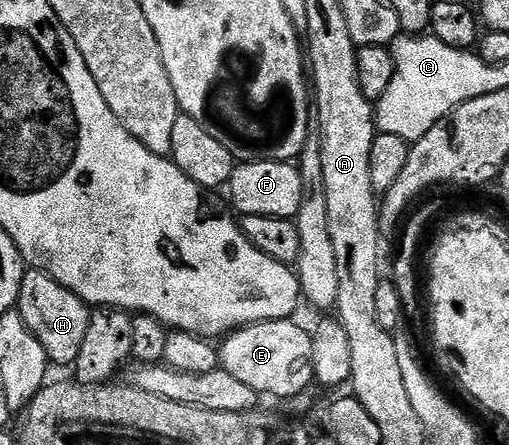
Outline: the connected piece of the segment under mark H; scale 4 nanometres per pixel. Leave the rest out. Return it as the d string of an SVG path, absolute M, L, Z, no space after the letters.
M28 270L22 278L22 290L16 308L34 338L42 342L42 350L46 350L53 365L75 365L78 350L82 350L82 342L86 339L86 326L90 326L90 308L81 296L62 286L62 282L55 280L49 272Z

